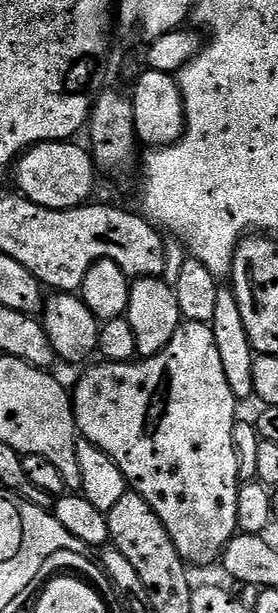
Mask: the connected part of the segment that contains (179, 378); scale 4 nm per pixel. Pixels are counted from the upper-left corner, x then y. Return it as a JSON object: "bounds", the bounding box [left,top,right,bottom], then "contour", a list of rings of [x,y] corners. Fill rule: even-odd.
{"bounds":[73,322,239,565],"contour":[[[201,322],[180,323],[177,334],[169,338],[169,346],[152,356],[144,356],[139,359],[126,360],[125,362],[99,362],[96,368],[91,368],[73,387],[73,403],[75,405],[75,427],[78,435],[82,439],[96,444],[121,470],[121,474],[127,479],[128,485],[157,514],[173,540],[173,546],[181,554],[181,558],[188,565],[191,564],[211,564],[220,559],[227,544],[237,535],[237,494],[239,493],[239,459],[235,453],[235,407],[237,401],[233,390],[229,390],[229,381],[225,378],[225,369],[221,367],[221,353],[217,351],[217,338],[213,338],[213,330],[210,324]]]}

